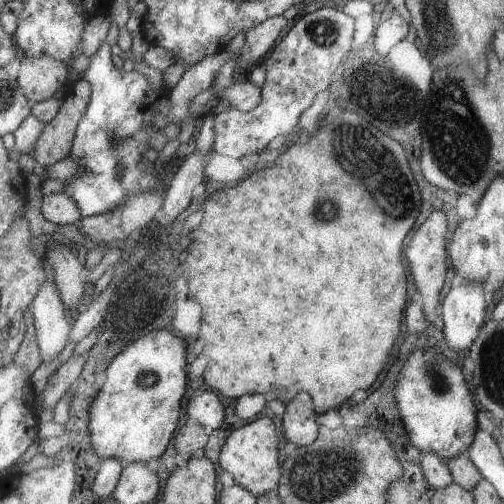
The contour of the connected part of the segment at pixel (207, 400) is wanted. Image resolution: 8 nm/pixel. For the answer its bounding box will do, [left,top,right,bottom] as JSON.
[187,392,227,430]

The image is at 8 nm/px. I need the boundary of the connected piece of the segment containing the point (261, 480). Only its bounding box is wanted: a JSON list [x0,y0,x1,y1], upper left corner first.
[217,416,283,498]

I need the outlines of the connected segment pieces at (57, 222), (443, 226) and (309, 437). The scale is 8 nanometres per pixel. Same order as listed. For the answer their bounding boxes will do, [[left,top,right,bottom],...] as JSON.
[[43,192,83,228],[405,212,449,306],[281,392,321,448]]

